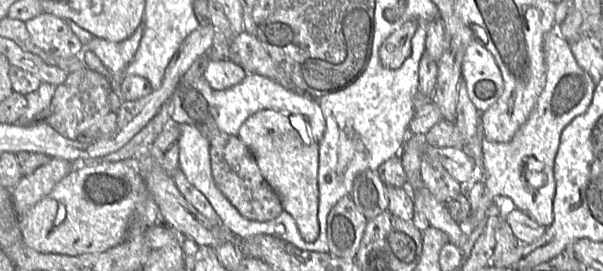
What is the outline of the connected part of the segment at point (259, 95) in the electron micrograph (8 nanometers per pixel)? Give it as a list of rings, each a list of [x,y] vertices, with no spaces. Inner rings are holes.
[[[247,73],[246,77],[237,85],[225,89],[213,91],[214,107],[217,114],[224,123],[233,124],[236,130],[252,114],[263,110],[272,109],[290,115],[303,116],[310,125],[314,139],[319,143],[324,137],[326,130],[326,120],[318,100],[300,92],[287,89],[272,79],[256,73]]]

